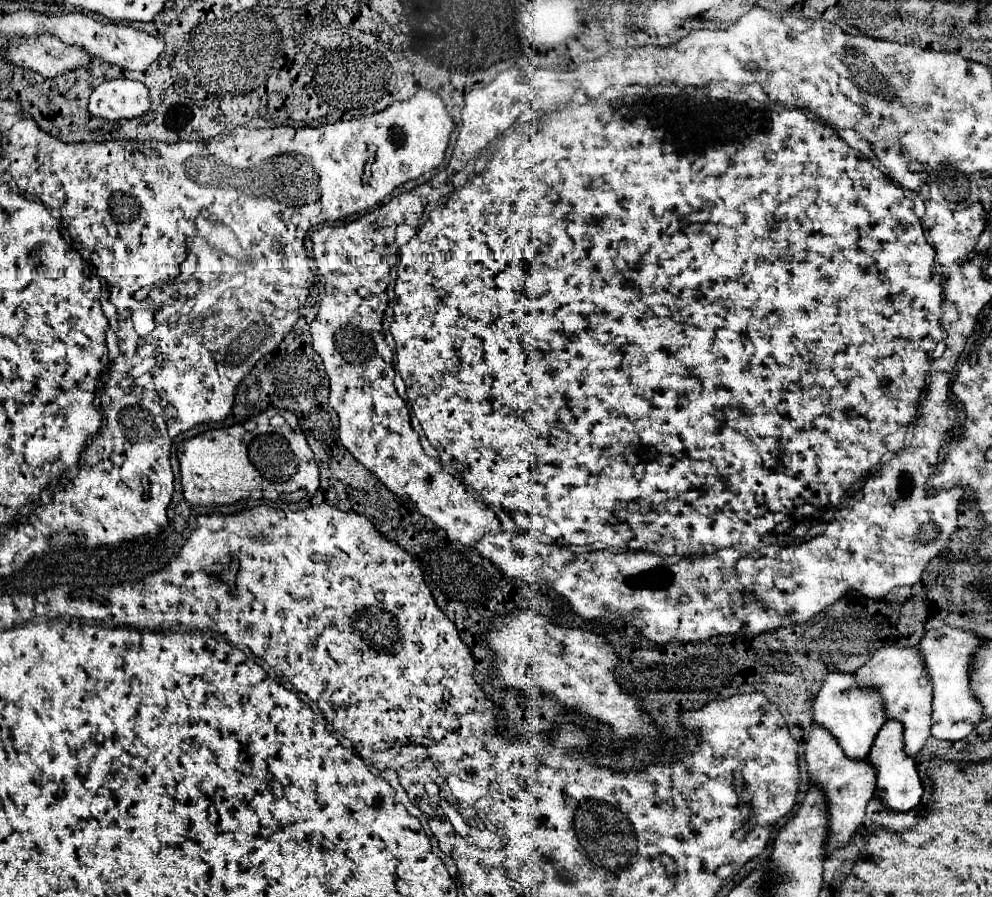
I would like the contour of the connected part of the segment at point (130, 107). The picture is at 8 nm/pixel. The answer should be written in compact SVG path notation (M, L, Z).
M112 79L98 85L88 103L88 113L92 117L102 117L110 121L136 119L150 109L148 87L132 79Z

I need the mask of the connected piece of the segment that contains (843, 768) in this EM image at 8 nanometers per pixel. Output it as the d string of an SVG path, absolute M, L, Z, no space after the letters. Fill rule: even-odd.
M812 723L812 729L806 739L804 757L808 763L810 781L824 789L828 799L828 813L830 813L830 835L828 835L828 849L836 849L846 845L856 829L862 825L864 811L868 801L874 797L876 791L876 771L872 771L872 763L868 759L848 759L842 747L836 743L836 737L824 727Z

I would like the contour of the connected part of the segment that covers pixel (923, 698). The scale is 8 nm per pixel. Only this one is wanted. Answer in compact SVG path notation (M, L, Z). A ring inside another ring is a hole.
M884 647L878 649L866 665L862 665L856 673L856 681L866 689L880 691L884 699L884 709L888 719L900 719L904 723L904 743L906 753L916 757L930 733L930 717L932 717L932 681L928 679L928 671L924 667L924 659L920 659L918 647L902 649L902 647Z

